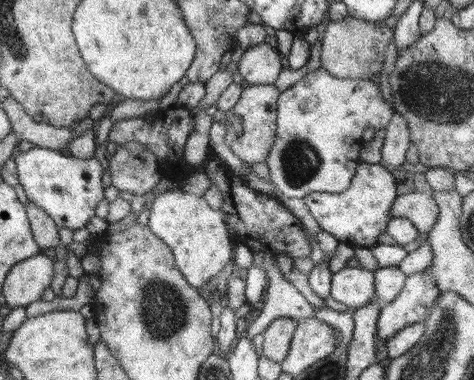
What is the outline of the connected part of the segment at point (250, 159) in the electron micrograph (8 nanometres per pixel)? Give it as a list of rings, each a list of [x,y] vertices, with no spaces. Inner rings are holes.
[[[251,84],[247,89],[243,89],[239,102],[229,111],[226,111],[228,118],[225,123],[229,123],[231,118],[241,119],[241,133],[235,139],[231,139],[229,147],[241,161],[249,164],[249,166],[267,161],[267,155],[273,147],[277,129],[276,117],[279,93],[274,85]]]

